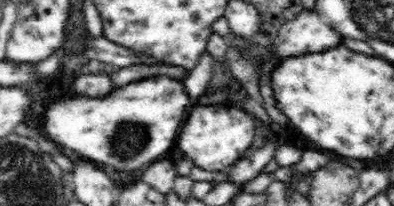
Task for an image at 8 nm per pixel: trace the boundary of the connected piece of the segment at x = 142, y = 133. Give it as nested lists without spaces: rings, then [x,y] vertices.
[[[153,76],[115,87],[111,93],[102,97],[82,95],[81,92],[79,95],[65,95],[53,105],[49,105],[47,121],[43,117],[41,129],[43,133],[47,131],[53,141],[71,149],[77,157],[83,157],[93,163],[103,163],[119,171],[145,171],[153,161],[165,158],[163,153],[171,149],[173,143],[177,143],[175,139],[179,135],[179,127],[183,125],[187,109],[193,102],[179,80],[169,76]]]

